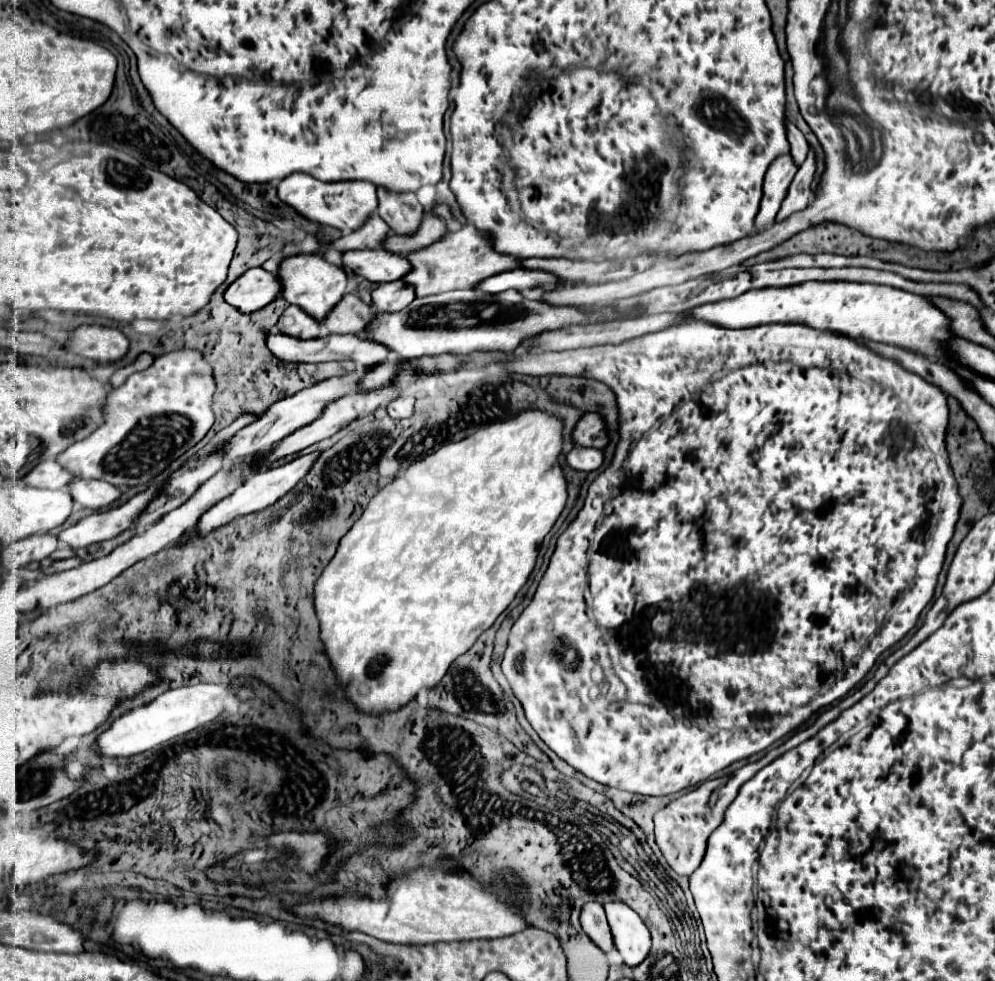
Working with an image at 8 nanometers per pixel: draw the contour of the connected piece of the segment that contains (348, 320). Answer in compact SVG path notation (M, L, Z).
M347 294L339 302L339 308L327 316L323 324L331 334L367 334L365 328L373 322L375 312L369 304L365 304L359 296Z

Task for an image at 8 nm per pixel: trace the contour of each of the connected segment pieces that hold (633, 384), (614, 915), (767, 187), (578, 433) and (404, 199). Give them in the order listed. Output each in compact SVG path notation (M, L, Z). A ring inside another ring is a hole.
M691 320L673 328L631 338L621 344L603 344L563 352L471 352L467 356L437 354L415 360L399 360L399 356L393 356L365 372L359 380L359 390L379 390L391 384L401 372L443 376L457 374L461 370L487 368L491 364L503 368L507 374L561 374L599 380L613 390L619 416L631 416L631 420L619 420L621 440L613 460L591 482L583 508L569 528L557 538L555 552L531 604L511 628L509 646L501 662L503 674L515 698L521 702L525 718L533 730L559 758L587 778L609 788L645 796L667 796L705 782L719 770L737 760L763 752L773 742L801 726L811 716L799 714L797 710L801 706L807 706L807 712L809 708L815 712L843 698L867 676L881 652L895 646L909 630L913 630L923 608L931 602L937 578L943 570L947 544L953 538L963 506L945 444L949 422L947 396L935 384L905 370L899 362L871 352L867 346L859 344L859 340L835 334L831 330L815 330L805 324L765 324L733 330ZM651 396L663 396L663 400L655 404L655 412L651 412ZM903 402L909 406L911 416L919 420L919 424L907 416ZM639 420L643 420L643 424L651 424L651 428L643 428L643 432L639 432ZM889 612L893 616L885 624ZM625 628L645 632L645 642L631 642L633 634L625 632Z
M621 900L607 902L605 912L613 934L613 944L621 952L625 964L641 964L651 948L651 936L641 916Z
M789 154L777 158L771 164L771 168L767 170L765 184L763 184L763 200L761 200L759 214L755 218L755 230L757 232L765 230L767 226L771 226L775 222L775 216L781 208L781 202L787 196L787 190L789 190L789 184L793 180L795 172L797 172L797 166L793 164Z
M583 414L577 426L573 428L571 436L575 446L585 446L585 448L603 448L607 444L607 434L605 434L605 424L601 416L595 414Z
M377 188L379 208L377 214L389 224L391 232L399 236L411 236L423 222L423 206L415 194L391 194L385 188Z

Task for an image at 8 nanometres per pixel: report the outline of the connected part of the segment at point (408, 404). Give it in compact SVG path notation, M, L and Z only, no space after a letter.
M397 398L387 406L387 412L391 418L409 418L413 414L415 398Z

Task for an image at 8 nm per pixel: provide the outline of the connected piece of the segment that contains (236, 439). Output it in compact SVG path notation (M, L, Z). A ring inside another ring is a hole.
M341 376L341 378L331 378L331 380L323 380L323 384L315 384L311 388L305 388L303 392L297 392L293 396L287 396L279 402L275 402L273 406L269 406L255 422L247 424L245 428L241 428L235 436L231 436L227 440L227 444L221 444L221 448L217 450L219 456L225 460L225 464L249 456L253 452L259 452L263 448L269 448L271 444L283 440L285 436L289 436L291 432L295 432L297 428L303 428L305 424L311 424L315 418L319 418L319 412L323 412L325 404L331 400L337 400L341 396L345 396L347 392L357 388L357 378L359 376Z

